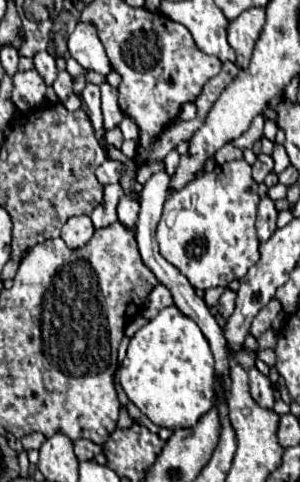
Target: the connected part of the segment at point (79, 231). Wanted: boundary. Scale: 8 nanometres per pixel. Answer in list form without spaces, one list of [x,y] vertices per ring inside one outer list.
[[[80,215],[80,217],[70,217],[66,221],[66,225],[62,227],[62,239],[70,249],[80,249],[84,247],[90,237],[94,235],[94,227],[88,215]]]

